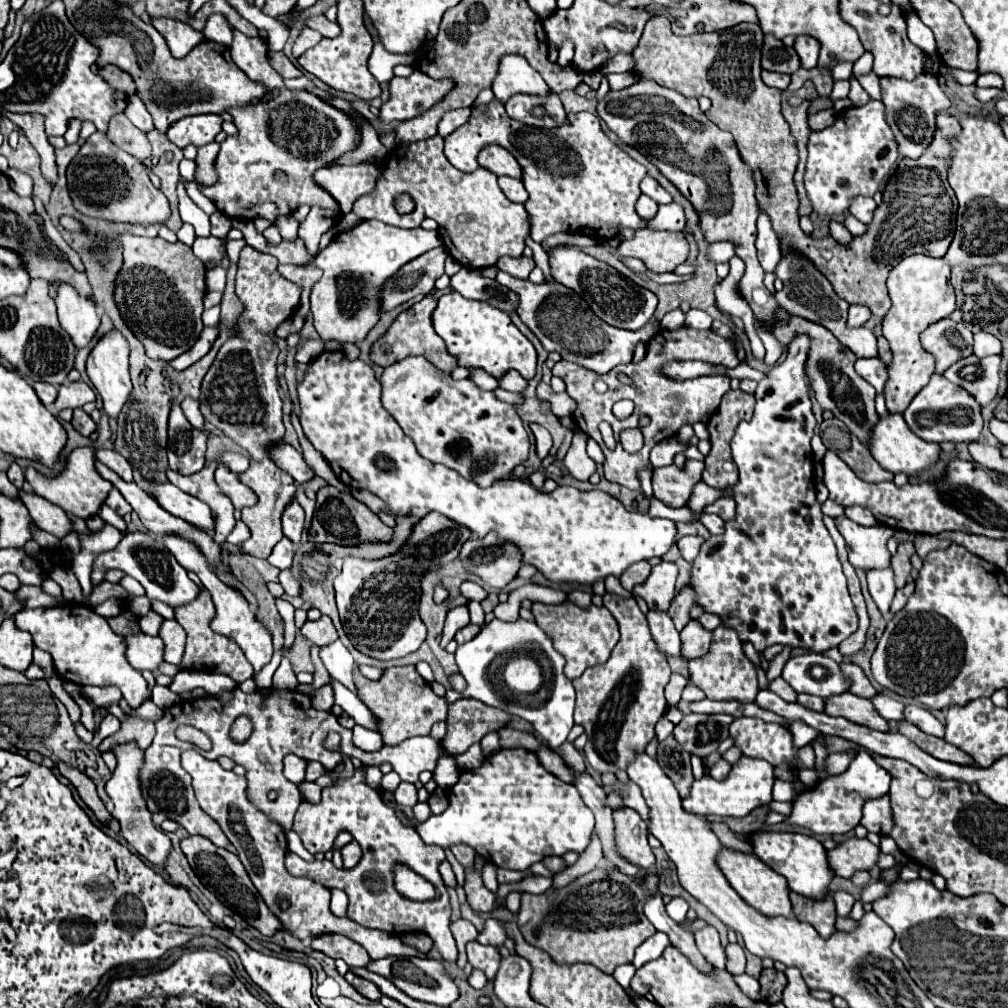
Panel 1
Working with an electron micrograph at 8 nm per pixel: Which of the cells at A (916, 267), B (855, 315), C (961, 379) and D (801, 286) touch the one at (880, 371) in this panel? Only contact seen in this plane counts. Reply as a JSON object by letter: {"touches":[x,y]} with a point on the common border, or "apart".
{"A":{"touches":[886,378]},"B":"apart","C":"apart","D":{"touches":[867,357]}}

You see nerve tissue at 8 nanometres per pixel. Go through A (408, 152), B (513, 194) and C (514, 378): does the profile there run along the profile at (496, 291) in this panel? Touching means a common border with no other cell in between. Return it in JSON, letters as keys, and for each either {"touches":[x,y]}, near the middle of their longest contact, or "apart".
{"A":{"touches":[470,268]},"B":"apart","C":"apart"}

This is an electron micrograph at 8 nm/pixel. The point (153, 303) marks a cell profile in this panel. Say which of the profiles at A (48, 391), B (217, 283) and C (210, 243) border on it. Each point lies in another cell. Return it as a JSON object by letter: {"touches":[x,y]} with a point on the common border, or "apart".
{"A":"apart","B":{"touches":[204,280]},"C":{"touches":[196,256]}}

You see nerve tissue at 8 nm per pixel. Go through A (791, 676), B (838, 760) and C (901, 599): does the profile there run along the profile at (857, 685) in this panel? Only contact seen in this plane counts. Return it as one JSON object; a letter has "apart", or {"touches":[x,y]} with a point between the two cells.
{"A":{"touches":[845,676]},"B":"apart","C":"apart"}

